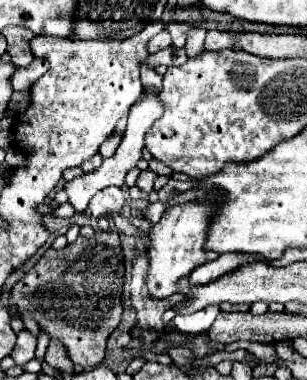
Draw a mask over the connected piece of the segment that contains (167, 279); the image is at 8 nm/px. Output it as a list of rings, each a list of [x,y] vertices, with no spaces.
[[[210,192],[208,200],[204,202],[188,202],[180,206],[172,206],[164,212],[160,222],[150,228],[150,248],[148,248],[148,294],[154,300],[164,300],[172,294],[176,294],[176,282],[182,276],[188,276],[196,266],[202,266],[214,258],[218,258],[214,252],[204,252],[204,240],[208,232],[208,220],[216,208],[218,192]]]

